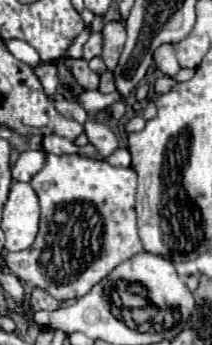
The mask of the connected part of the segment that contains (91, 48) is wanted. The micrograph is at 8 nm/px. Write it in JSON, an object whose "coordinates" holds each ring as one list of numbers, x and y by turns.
{"coordinates":[[92,33,90,39,84,45,84,59,90,61,92,57,98,57,102,53,102,35,100,33]]}

